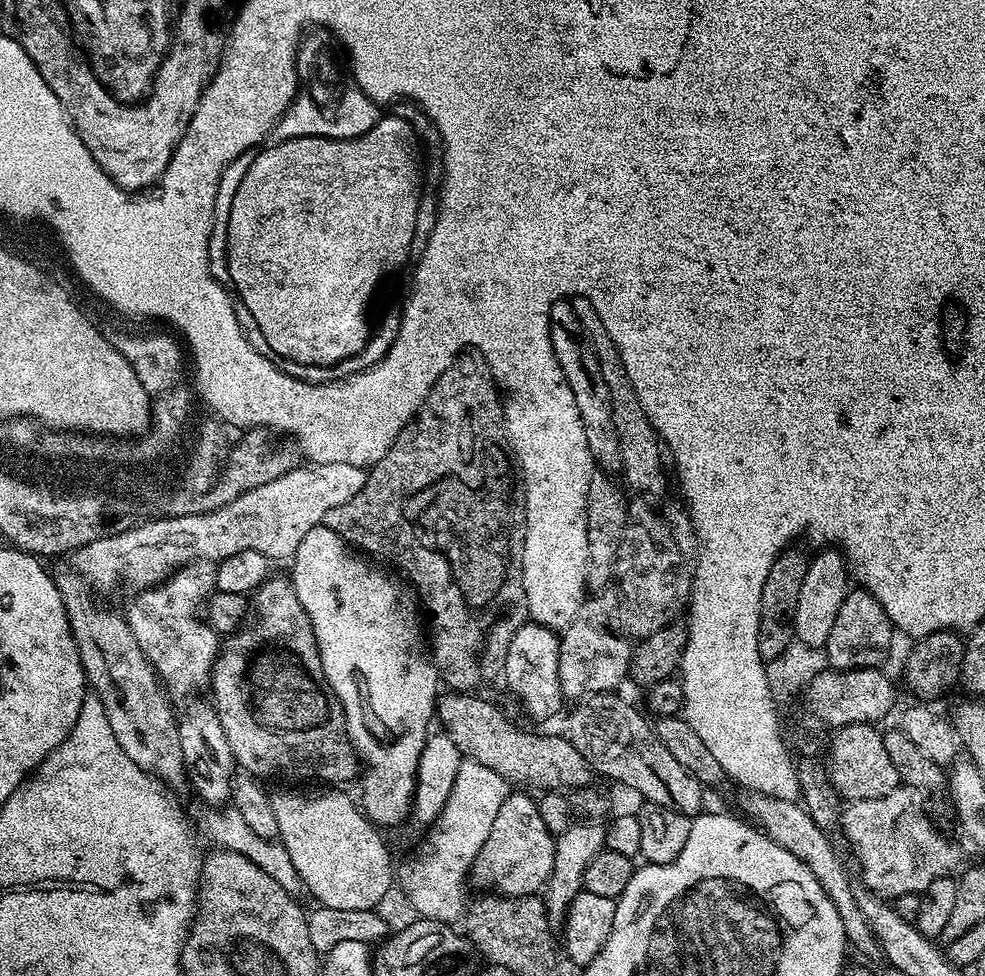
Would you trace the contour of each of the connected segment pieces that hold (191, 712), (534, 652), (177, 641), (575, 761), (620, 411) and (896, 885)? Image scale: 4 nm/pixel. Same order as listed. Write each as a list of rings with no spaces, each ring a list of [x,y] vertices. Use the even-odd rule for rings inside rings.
[[[194,698],[187,699],[183,705],[184,709],[179,709],[176,717],[176,729],[178,738],[182,746],[182,762],[186,773],[187,783],[192,783],[192,788],[208,804],[225,804],[229,803],[232,795],[232,777],[237,771],[238,765],[234,754],[230,750],[230,742],[226,742],[226,734],[222,730],[222,722],[218,722],[218,714],[211,703],[200,701]]]
[[[535,622],[523,624],[514,634],[514,642],[510,642],[510,650],[506,650],[506,662],[502,680],[508,683],[508,688],[520,699],[520,704],[536,720],[548,720],[560,712],[560,707],[566,704],[566,697],[560,679],[558,678],[558,658],[560,657],[560,636],[552,629]]]
[[[196,560],[180,568],[162,584],[135,593],[124,610],[125,620],[138,646],[173,699],[189,697],[195,688],[205,689],[211,683],[220,636],[207,621],[194,617],[194,609],[207,601],[215,585],[216,564],[211,560]]]
[[[451,690],[445,693],[445,696],[443,693],[439,697],[434,712],[438,717],[438,724],[440,720],[441,726],[444,727],[441,728],[443,735],[448,736],[450,742],[454,742],[454,746],[458,746],[461,757],[494,770],[494,774],[502,774],[502,778],[512,786],[540,788],[539,790],[567,790],[586,788],[593,783],[594,773],[588,759],[568,741],[567,735],[539,736],[536,732],[523,732],[522,729],[506,720],[490,701],[483,700],[480,694],[461,694]]]
[[[574,296],[571,297],[570,303],[574,314],[578,314],[578,322],[582,322],[584,337],[593,350],[598,370],[602,374],[602,382],[606,382],[606,390],[610,393],[610,407],[614,410],[614,430],[618,430],[618,450],[622,454],[619,467],[624,471],[623,483],[629,489],[632,487],[636,491],[633,493],[641,497],[657,498],[656,496],[662,495],[668,488],[668,476],[664,473],[666,456],[662,451],[662,441],[646,418],[646,410],[642,410],[642,402],[638,402],[638,394],[630,382],[630,374],[622,362],[622,354],[618,354],[618,346],[610,342],[610,334],[606,334],[606,326],[602,326],[602,318],[598,318],[598,310],[594,310],[590,298]]]
[[[901,786],[899,788],[895,788],[894,791],[890,794],[886,794],[882,798],[866,798],[865,800],[851,801],[851,803],[843,809],[842,815],[838,821],[838,828],[841,828],[841,830],[844,831],[844,836],[848,839],[848,844],[852,847],[852,852],[856,855],[857,862],[860,863],[860,876],[864,879],[863,887],[867,889],[867,891],[871,892],[873,896],[879,896],[881,898],[895,898],[897,896],[901,896],[902,894],[922,893],[926,890],[926,886],[930,886],[930,882],[934,882],[938,878],[949,875],[949,873],[953,871],[951,868],[955,866],[956,859],[960,856],[959,850],[956,849],[955,846],[952,845],[951,842],[948,841],[947,838],[944,837],[943,834],[940,833],[926,817],[924,817],[924,812],[918,805],[916,805],[915,799],[917,800],[917,797],[913,795],[909,789]]]

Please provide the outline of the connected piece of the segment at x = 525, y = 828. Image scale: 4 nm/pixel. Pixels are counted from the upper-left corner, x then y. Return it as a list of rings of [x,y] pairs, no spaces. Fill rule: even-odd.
[[[524,790],[509,791],[506,802],[502,802],[502,810],[498,810],[498,818],[494,818],[494,826],[490,826],[490,838],[486,838],[474,858],[470,880],[480,890],[491,890],[501,896],[534,896],[550,878],[556,845],[554,833],[546,830],[539,803],[527,794]]]

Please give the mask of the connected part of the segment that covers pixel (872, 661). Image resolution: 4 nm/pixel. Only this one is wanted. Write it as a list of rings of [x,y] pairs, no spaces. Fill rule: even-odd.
[[[853,587],[842,602],[830,636],[823,646],[827,663],[842,672],[855,668],[880,668],[892,648],[892,632],[894,626],[886,610],[882,610],[878,598],[865,588]]]

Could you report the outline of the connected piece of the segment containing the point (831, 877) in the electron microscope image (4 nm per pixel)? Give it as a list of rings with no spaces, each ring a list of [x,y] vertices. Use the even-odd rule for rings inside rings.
[[[745,791],[743,795],[740,802],[753,817],[750,818],[755,821],[760,831],[765,832],[774,842],[778,842],[778,846],[790,850],[794,854],[794,858],[798,858],[802,862],[806,862],[806,866],[810,866],[810,872],[814,874],[814,878],[818,878],[818,882],[822,886],[822,890],[826,890],[830,902],[834,902],[834,910],[838,910],[838,918],[842,918],[842,926],[849,945],[853,949],[856,947],[864,956],[877,955],[876,935],[870,930],[868,920],[858,906],[857,889],[852,888],[848,882],[844,866],[840,862],[835,848],[828,841],[829,833],[825,829],[819,828],[803,803],[770,798],[766,794],[750,791]]]

